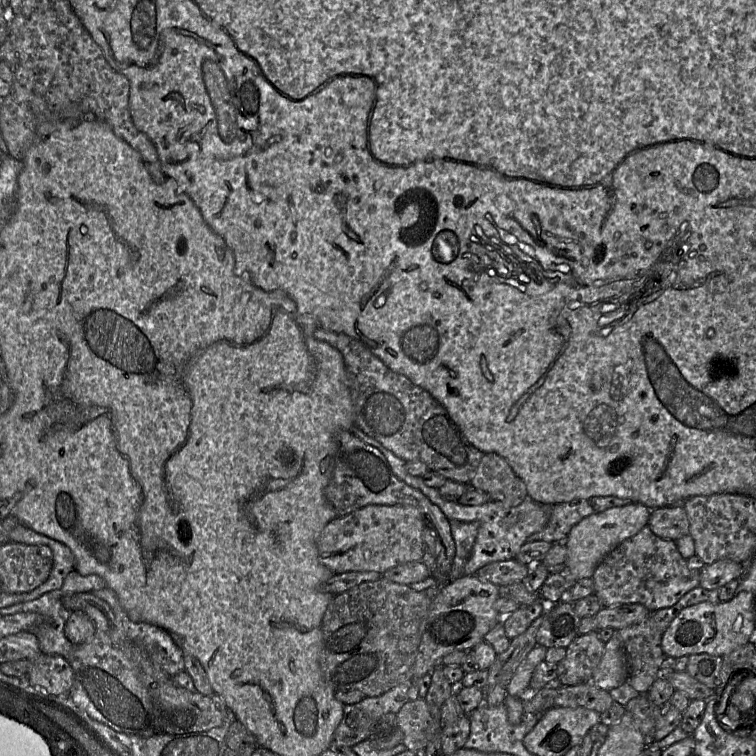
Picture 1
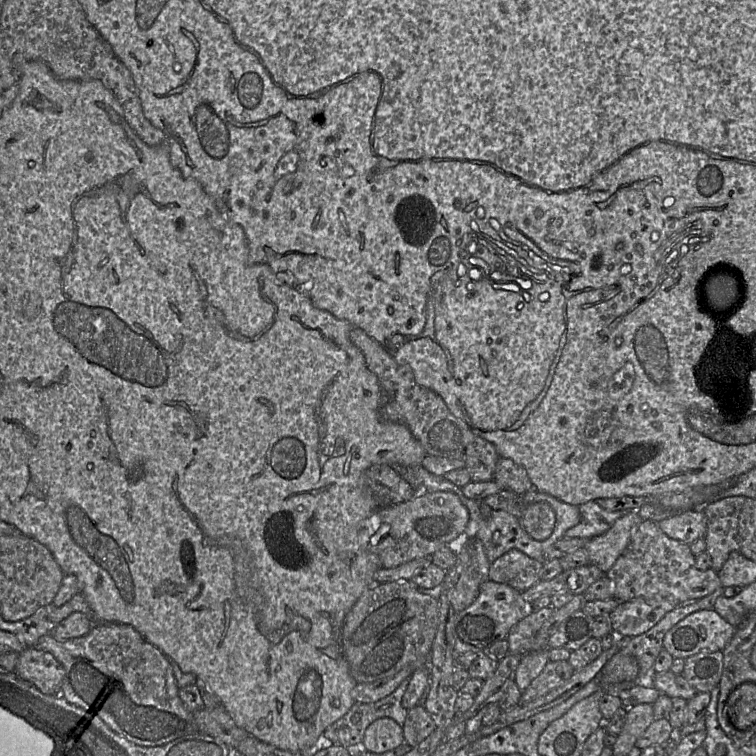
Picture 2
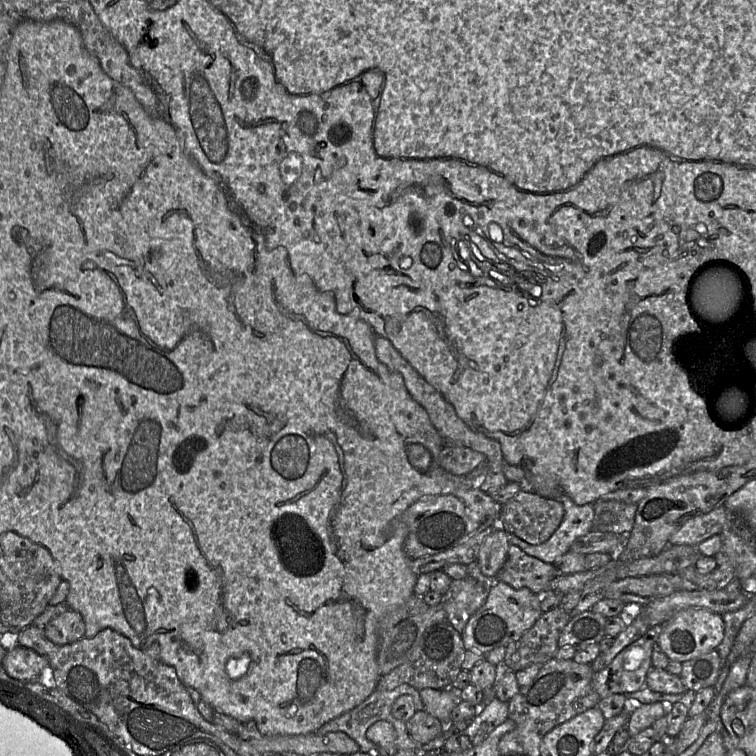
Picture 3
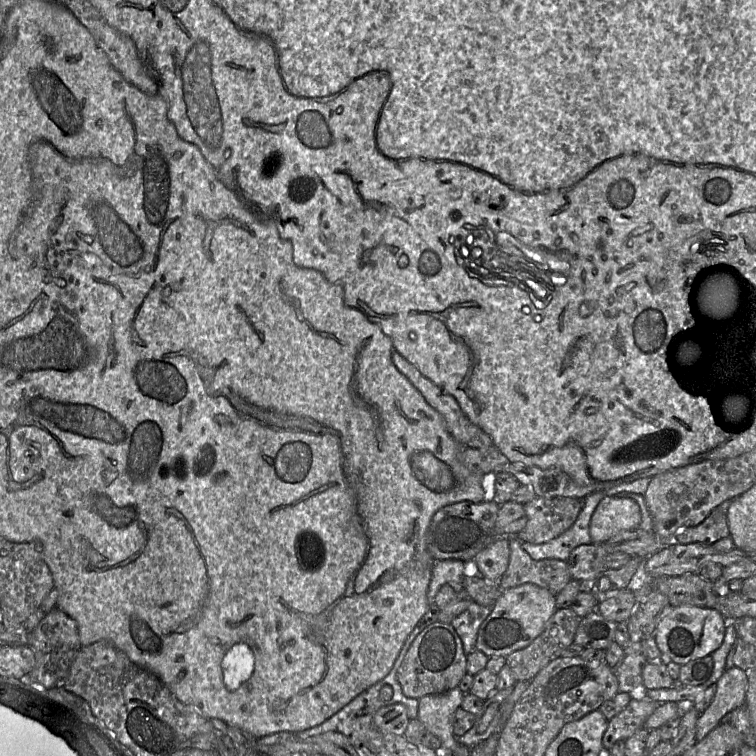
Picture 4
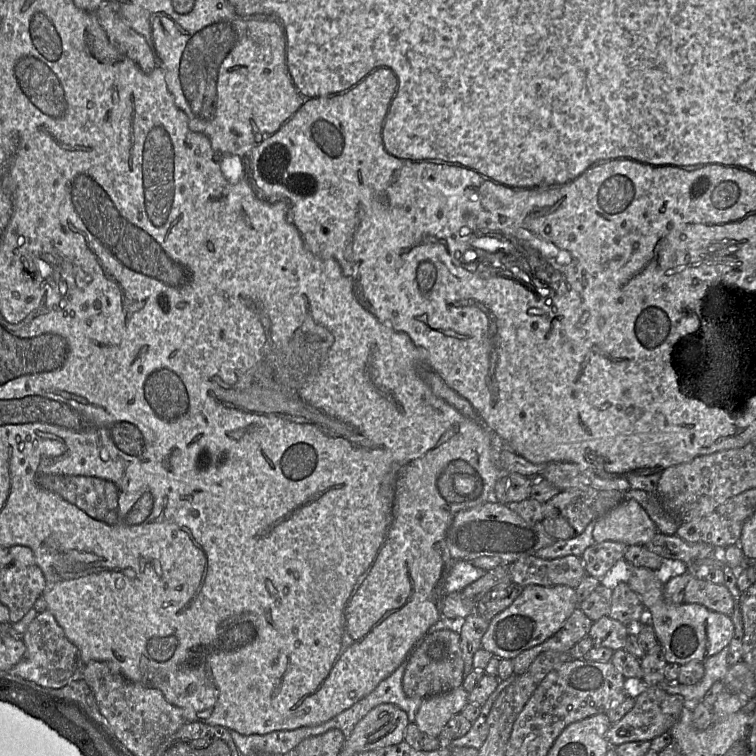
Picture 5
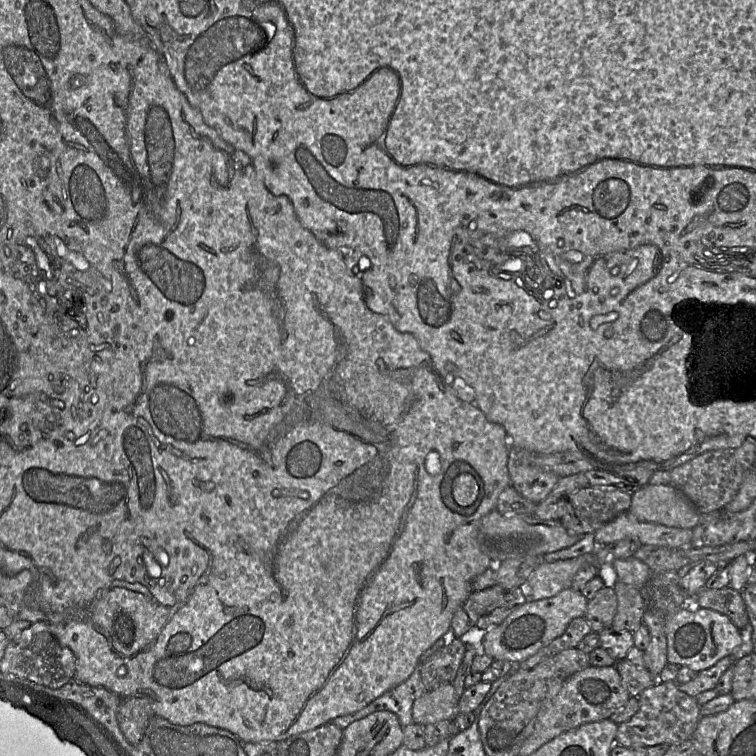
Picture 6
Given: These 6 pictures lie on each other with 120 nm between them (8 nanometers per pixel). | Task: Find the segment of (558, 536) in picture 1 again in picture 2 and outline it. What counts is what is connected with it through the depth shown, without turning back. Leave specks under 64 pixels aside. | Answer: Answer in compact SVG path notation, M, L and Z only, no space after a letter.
M595 500L588 501L578 506L581 514L580 522L568 529L565 538L585 538L604 534L609 530L615 521L628 511L609 511L601 506Z

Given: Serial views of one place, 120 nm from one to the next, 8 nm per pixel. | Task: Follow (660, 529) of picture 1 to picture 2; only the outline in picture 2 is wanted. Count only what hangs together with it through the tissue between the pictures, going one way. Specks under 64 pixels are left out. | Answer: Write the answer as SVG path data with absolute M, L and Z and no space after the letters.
M685 510L657 521L661 531L668 537L690 544L704 538L707 518L703 510Z

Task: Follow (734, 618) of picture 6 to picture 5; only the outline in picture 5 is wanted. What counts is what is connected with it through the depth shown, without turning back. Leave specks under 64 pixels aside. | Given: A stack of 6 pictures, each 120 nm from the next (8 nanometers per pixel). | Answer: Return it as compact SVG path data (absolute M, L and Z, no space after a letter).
M695 576L687 584L684 603L702 604L706 608L731 616L734 600L724 584L714 584Z

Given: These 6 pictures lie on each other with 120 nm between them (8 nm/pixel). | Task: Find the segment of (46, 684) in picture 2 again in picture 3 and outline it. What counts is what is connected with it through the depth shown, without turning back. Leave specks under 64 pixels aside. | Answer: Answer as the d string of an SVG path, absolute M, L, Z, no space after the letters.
M13 645L7 650L2 661L6 672L21 681L37 681L41 673L49 667L49 660L31 648Z

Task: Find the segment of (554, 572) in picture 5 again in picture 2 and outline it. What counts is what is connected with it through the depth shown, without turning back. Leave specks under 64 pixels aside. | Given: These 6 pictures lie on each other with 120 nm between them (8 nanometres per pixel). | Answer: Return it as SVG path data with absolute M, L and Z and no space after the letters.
M512 549L491 563L488 577L523 592L540 581L543 565L543 560L533 559Z

